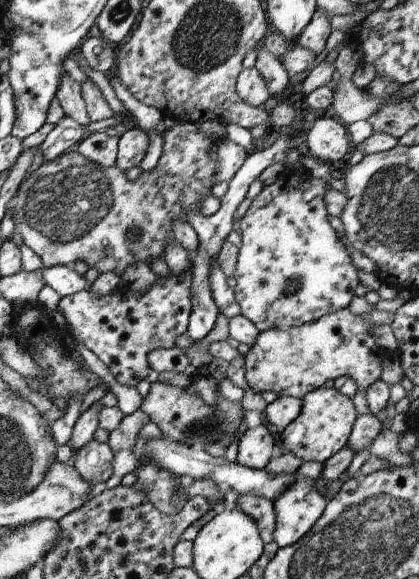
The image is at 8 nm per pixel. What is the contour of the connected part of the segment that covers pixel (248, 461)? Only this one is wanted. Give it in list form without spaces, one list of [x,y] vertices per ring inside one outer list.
[[[265,425],[248,429],[237,443],[233,457],[241,466],[264,469],[272,460],[274,442],[272,434]]]

